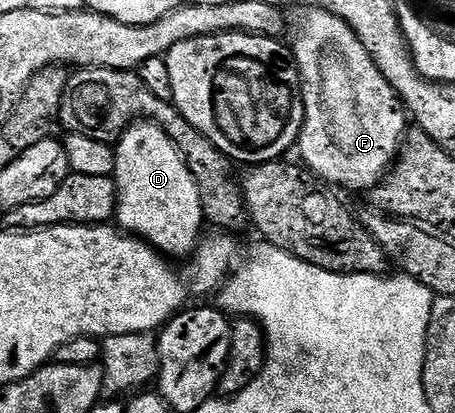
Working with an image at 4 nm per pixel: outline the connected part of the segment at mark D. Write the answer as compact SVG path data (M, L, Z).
M138 122L116 141L115 151L116 223L166 257L192 257L202 239L201 224L206 223L206 218L199 186L173 139L158 124Z

